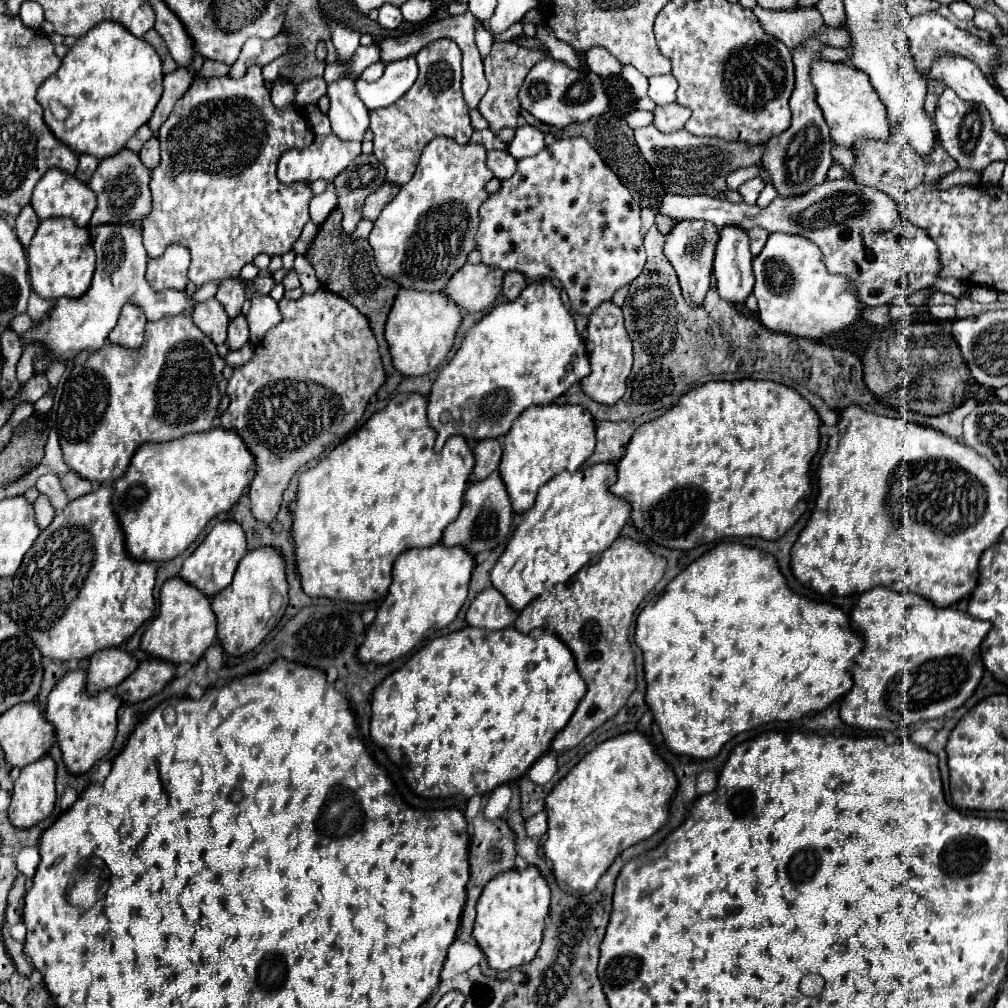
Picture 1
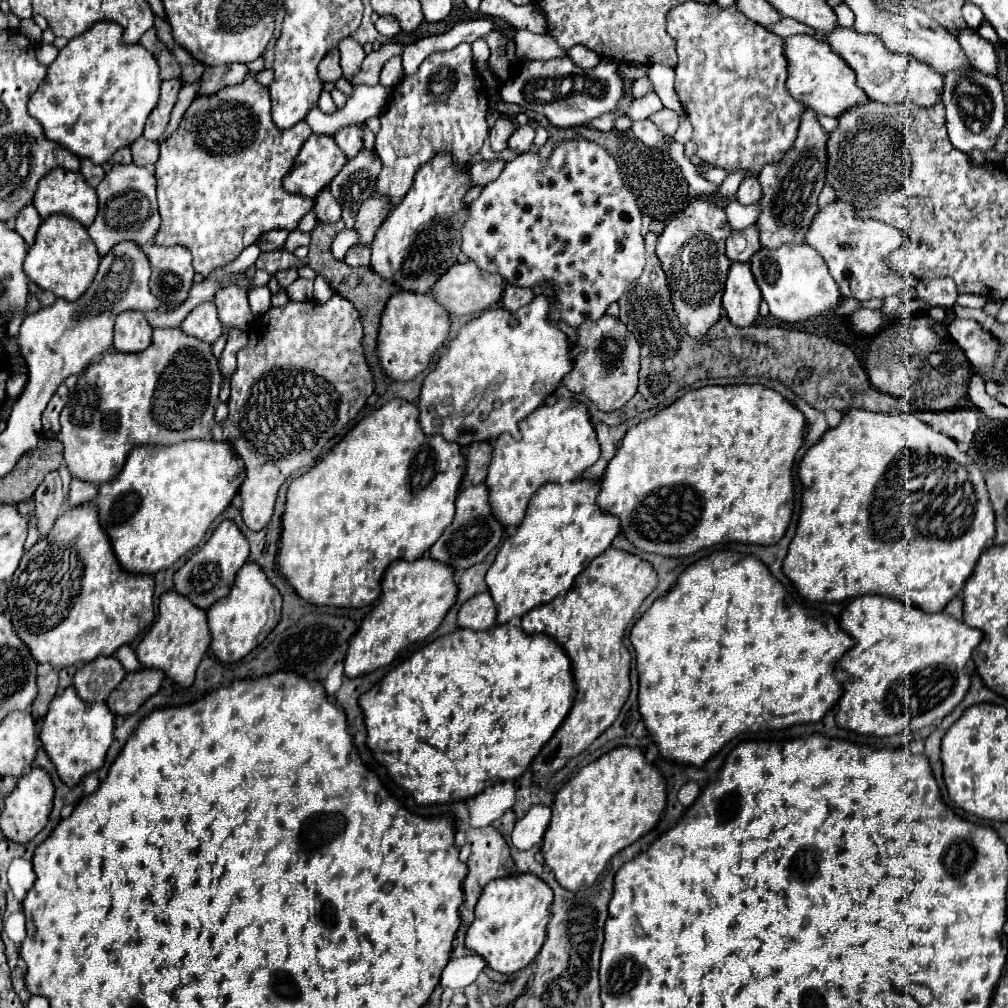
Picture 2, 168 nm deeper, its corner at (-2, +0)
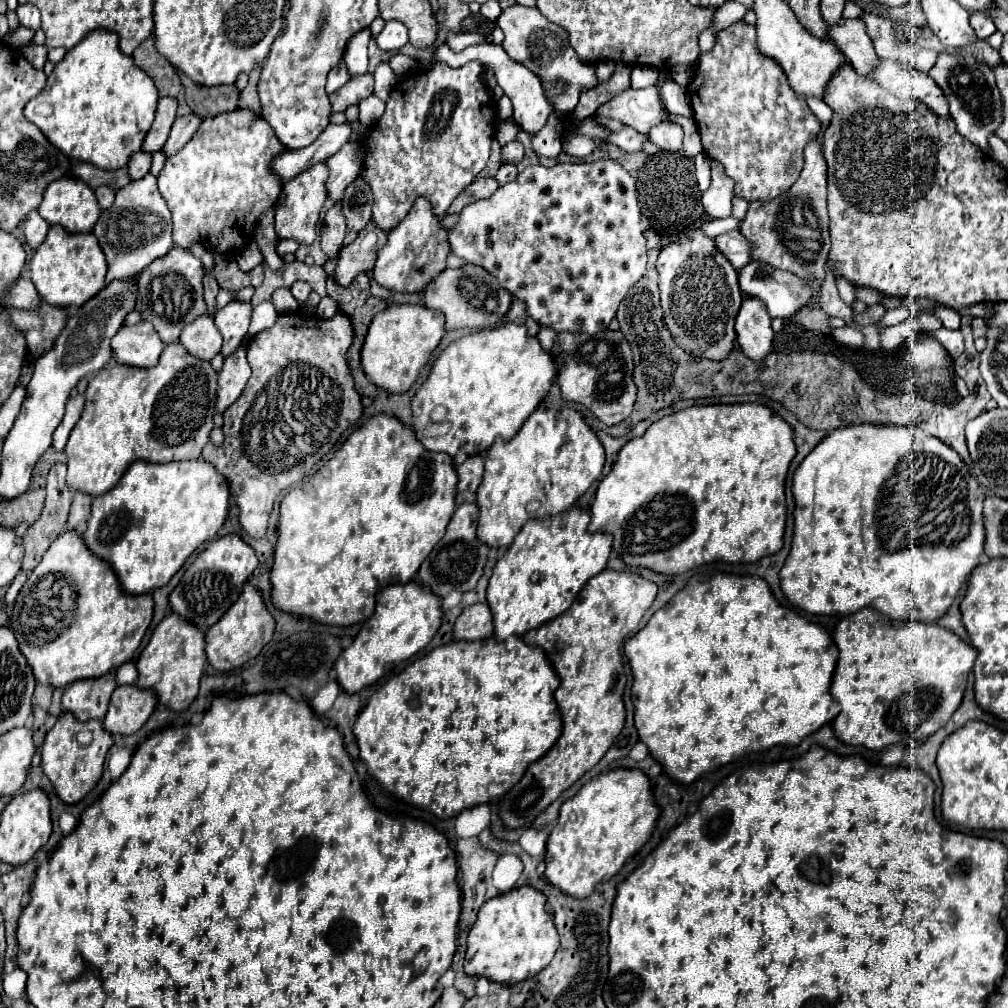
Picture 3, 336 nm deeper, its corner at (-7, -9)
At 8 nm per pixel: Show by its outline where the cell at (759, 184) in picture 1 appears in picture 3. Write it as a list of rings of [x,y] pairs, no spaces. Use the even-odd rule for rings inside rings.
[[[734,197],[732,199],[732,217],[738,219],[738,221],[742,221],[744,215],[746,215],[746,211],[748,211],[748,201],[744,201],[740,197]]]

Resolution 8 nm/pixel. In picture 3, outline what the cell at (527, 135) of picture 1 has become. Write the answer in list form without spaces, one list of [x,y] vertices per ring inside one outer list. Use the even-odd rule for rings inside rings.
[[[510,141],[502,147],[502,163],[512,163],[518,165],[524,157],[524,147],[518,141]]]

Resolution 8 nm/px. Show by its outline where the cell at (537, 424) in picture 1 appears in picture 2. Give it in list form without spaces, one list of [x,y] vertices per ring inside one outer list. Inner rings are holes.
[[[557,400],[555,404],[543,404],[527,418],[519,420],[517,428],[517,440],[513,440],[509,432],[503,432],[497,438],[495,458],[491,460],[491,470],[485,480],[495,516],[499,516],[499,520],[503,520],[507,526],[521,524],[531,496],[543,482],[577,480],[599,458],[599,442],[589,410],[577,400]]]

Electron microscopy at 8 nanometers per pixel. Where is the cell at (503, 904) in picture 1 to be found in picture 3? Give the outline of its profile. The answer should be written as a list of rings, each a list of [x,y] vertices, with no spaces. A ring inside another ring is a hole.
[[[522,885],[480,907],[478,919],[468,933],[464,973],[486,977],[494,983],[520,983],[538,975],[552,961],[558,943],[552,915],[546,911],[544,893],[530,885]]]

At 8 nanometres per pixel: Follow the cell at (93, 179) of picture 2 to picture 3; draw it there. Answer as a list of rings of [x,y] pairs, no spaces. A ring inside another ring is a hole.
[[[98,187],[98,189],[96,189],[96,197],[98,197],[98,201],[100,201],[100,207],[102,207],[102,209],[108,209],[108,207],[114,203],[116,193],[114,193],[110,187]]]

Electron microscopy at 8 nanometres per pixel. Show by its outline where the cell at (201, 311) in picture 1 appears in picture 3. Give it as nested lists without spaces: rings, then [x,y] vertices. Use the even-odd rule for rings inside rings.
[[[200,315],[182,329],[180,345],[184,345],[184,349],[190,355],[194,355],[202,361],[210,361],[216,353],[220,353],[222,337],[220,337],[220,331],[216,329],[212,317]]]

